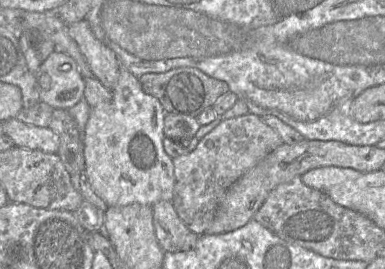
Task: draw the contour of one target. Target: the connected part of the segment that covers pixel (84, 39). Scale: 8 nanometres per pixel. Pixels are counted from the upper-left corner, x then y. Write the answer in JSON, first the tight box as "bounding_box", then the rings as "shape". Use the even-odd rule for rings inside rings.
{"bounding_box":[68,19,120,90],"shape":[[[86,19],[69,25],[68,32],[77,43],[94,77],[112,90],[119,78],[120,62],[116,54],[95,37]]]}

